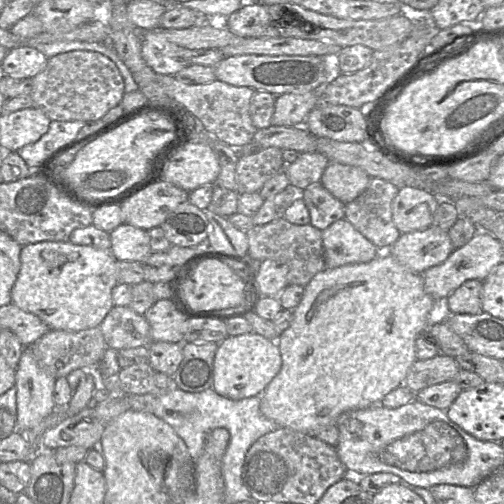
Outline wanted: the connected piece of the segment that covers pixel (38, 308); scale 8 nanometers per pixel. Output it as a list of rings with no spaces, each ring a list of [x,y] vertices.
[[[41,241],[22,246],[20,262],[20,271],[11,291],[11,302],[38,316],[50,330],[77,332],[98,327],[114,307],[112,290],[119,282],[117,260],[110,250],[76,245],[70,241]]]

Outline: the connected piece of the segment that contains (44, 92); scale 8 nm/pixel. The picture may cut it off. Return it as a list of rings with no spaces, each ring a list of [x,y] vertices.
[[[76,50],[53,56],[45,69],[31,79],[33,107],[43,111],[51,121],[101,119],[125,94],[124,79],[116,64],[94,51]]]

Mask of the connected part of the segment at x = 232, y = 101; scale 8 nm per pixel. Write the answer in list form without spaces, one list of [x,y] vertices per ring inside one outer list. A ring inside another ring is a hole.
[[[159,73],[156,82],[179,108],[193,115],[208,132],[235,149],[249,144],[258,130],[250,116],[250,100],[255,93],[250,87],[233,86],[217,79],[207,84],[186,84],[175,75]]]

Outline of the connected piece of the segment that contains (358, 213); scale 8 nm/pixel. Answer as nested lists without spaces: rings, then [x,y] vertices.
[[[372,178],[361,195],[345,204],[345,218],[377,248],[391,248],[401,235],[392,219],[392,201],[398,191],[397,185],[381,178]]]

